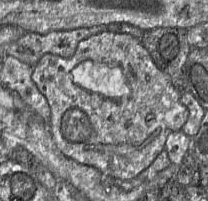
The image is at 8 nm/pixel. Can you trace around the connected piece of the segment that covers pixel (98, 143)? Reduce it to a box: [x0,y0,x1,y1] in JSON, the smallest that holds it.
[32,31,189,180]

